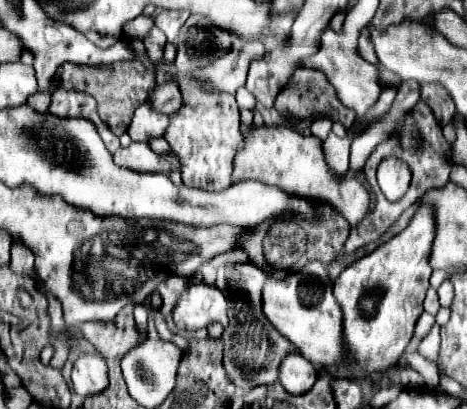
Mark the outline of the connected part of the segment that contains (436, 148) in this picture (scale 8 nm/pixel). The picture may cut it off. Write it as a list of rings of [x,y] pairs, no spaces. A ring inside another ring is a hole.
[[[419,101],[415,107],[413,107],[413,117],[417,121],[417,127],[419,127],[419,135],[423,139],[423,151],[421,155],[417,153],[409,153],[400,148],[396,138],[393,138],[397,153],[400,153],[400,158],[403,161],[407,161],[407,165],[411,167],[411,173],[413,173],[413,179],[411,179],[411,185],[405,193],[405,197],[401,197],[397,203],[393,203],[393,215],[401,215],[409,205],[413,205],[427,189],[433,189],[433,187],[443,187],[447,181],[449,181],[449,173],[451,173],[451,145],[445,141],[443,133],[441,133],[441,123],[437,121],[437,117],[433,117],[433,111],[429,111],[429,107],[425,105],[425,101]]]

